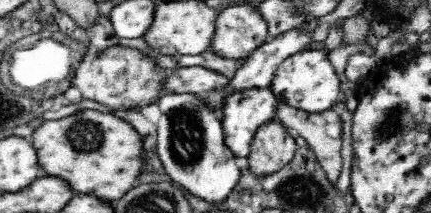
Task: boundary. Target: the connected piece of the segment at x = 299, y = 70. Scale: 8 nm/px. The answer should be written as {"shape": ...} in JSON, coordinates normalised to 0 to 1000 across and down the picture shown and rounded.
{"shape":[[[735,216],[671,263],[638,333],[626,394],[638,455],[659,460],[673,493],[729,535],[763,521],[791,474],[791,366],[761,254]]]}

